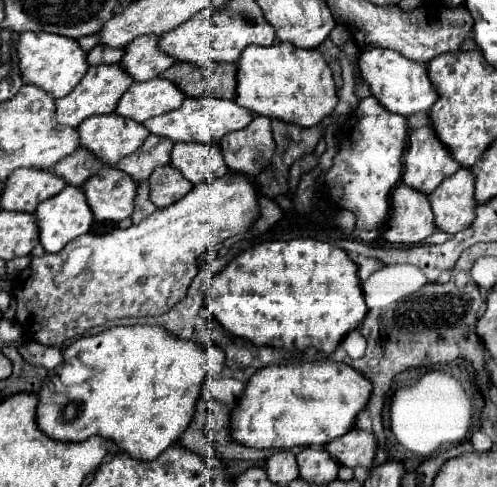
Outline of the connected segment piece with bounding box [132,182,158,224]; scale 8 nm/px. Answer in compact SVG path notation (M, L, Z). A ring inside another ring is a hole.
M142 182L140 188L138 188L138 198L136 198L136 208L134 208L134 214L132 214L132 222L142 222L142 218L154 214L158 208L150 202L148 198L148 184Z

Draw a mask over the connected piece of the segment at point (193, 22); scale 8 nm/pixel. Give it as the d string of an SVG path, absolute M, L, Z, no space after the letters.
M204 8L188 22L162 34L160 48L180 62L192 62L198 66L208 66L210 62L238 62L242 50L248 44L270 46L270 44L274 44L274 40L276 40L276 34L274 34L270 22L266 22L266 18L262 14L250 18L250 16L230 12L230 10L226 12L226 10Z

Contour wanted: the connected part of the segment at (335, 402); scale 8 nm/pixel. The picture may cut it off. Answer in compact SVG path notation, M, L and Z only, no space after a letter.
M306 362L296 366L266 366L256 372L242 396L238 406L232 410L232 438L252 448L292 448L292 446L324 446L334 438L350 432L356 426L356 416L366 408L372 392L372 382L356 368L334 362Z

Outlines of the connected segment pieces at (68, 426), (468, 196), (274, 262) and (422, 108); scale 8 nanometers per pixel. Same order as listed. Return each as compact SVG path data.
M160 326L110 328L96 336L76 340L68 350L68 356L78 356L86 366L94 366L92 374L100 372L102 376L90 376L78 386L62 386L54 390L42 388L38 404L38 426L46 430L46 436L62 442L82 442L90 436L110 438L112 442L118 442L120 450L140 460L158 458L158 454L178 440L178 434L186 430L196 414L196 402L202 396L206 378L218 376L226 364L226 354L222 348L204 348L200 342L182 340L162 330Z
M462 166L430 194L430 204L438 230L446 234L456 234L458 230L470 226L478 206L474 198L474 184L476 182L472 170Z
M294 238L288 242L278 240L252 246L240 252L222 272L214 274L208 284L210 290L206 296L206 306L212 316L224 330L234 336L248 338L256 346L270 344L298 350L314 346L326 354L332 354L340 340L348 332L356 330L368 312L362 298L358 266L342 248L314 238Z
M366 50L360 54L360 74L370 84L370 92L374 98L380 100L384 108L396 114L412 116L416 112L428 112L430 106L438 100L438 92L428 78L426 66L408 60L406 56L398 54L396 50Z

